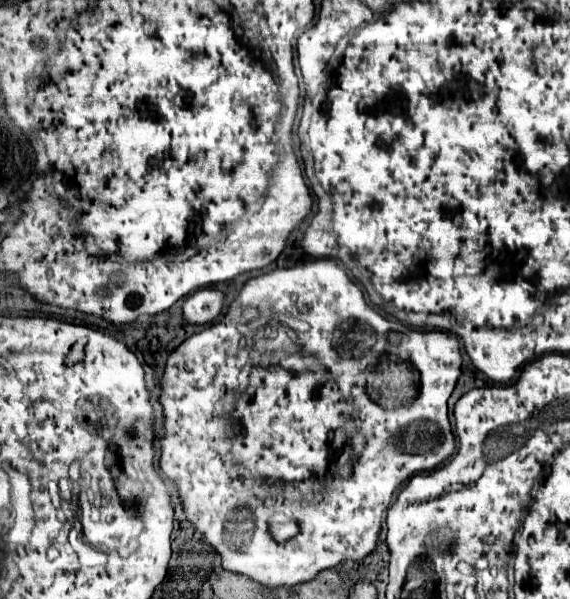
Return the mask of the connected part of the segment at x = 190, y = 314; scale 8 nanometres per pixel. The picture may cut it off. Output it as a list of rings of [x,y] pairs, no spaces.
[[[201,288],[187,298],[183,316],[193,324],[207,324],[215,320],[225,306],[225,292],[217,288]]]

